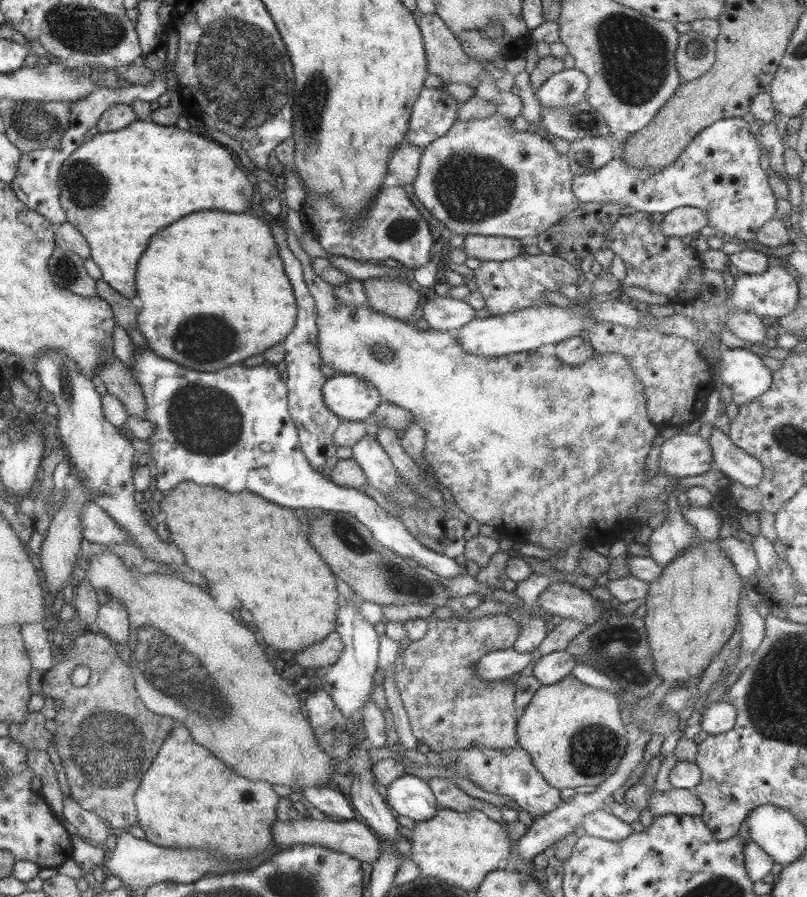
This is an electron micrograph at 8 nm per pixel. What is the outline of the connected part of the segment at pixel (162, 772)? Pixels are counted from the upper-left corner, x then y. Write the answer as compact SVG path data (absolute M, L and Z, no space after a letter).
M182 725L173 726L159 748L153 764L143 774L143 780L133 796L138 825L136 832L147 843L169 849L207 850L219 859L244 860L263 853L271 844L270 826L276 822L278 796L265 782L249 782L235 776L225 764L199 744L195 744Z

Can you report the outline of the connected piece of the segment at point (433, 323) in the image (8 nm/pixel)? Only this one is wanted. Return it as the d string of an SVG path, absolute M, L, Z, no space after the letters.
M443 289L438 291L437 297L427 301L423 306L423 316L430 329L447 332L453 336L458 334L459 328L475 319L475 312L465 301L454 300Z

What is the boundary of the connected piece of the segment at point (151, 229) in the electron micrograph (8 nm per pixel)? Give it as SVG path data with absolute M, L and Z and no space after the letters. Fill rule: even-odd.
M139 119L113 132L98 132L81 143L79 148L63 160L59 168L57 187L59 205L65 211L65 220L87 241L89 256L101 271L100 279L127 299L136 296L135 268L143 248L147 248L149 236L197 210L243 212L251 206L249 198L253 188L245 174L235 166L231 154L213 140L201 138L201 135L189 130L175 128L175 125L163 126Z

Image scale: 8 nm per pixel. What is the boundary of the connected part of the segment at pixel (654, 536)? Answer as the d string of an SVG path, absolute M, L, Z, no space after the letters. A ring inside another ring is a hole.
M669 496L667 501L667 518L660 526L651 531L647 550L649 556L657 565L664 567L669 564L683 548L699 542L695 529L683 519L675 496Z

